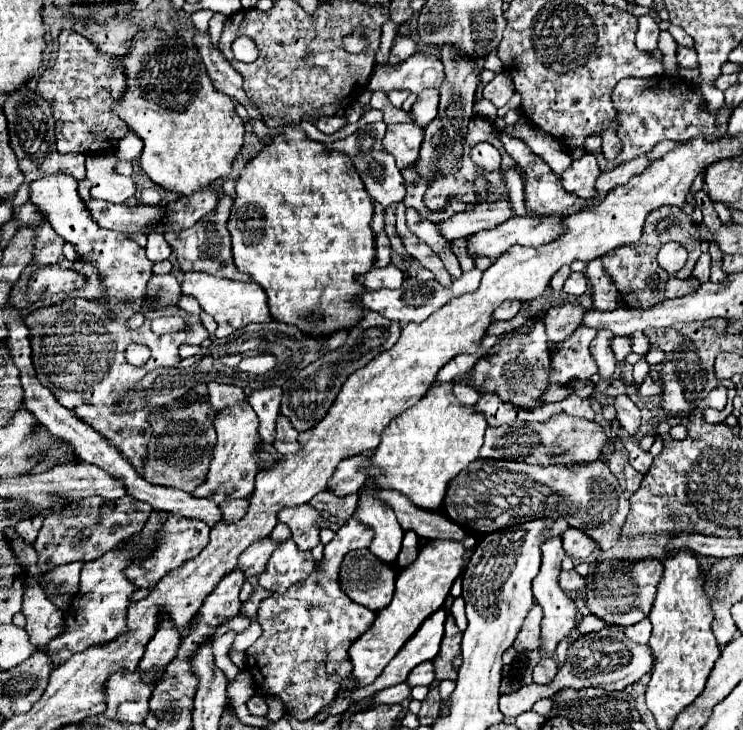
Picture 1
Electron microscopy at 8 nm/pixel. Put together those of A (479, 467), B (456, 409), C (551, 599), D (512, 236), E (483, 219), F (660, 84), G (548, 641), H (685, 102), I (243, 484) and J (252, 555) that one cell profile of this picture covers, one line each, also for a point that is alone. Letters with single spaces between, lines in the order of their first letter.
A
B
C G
D
E
F H
I
J

